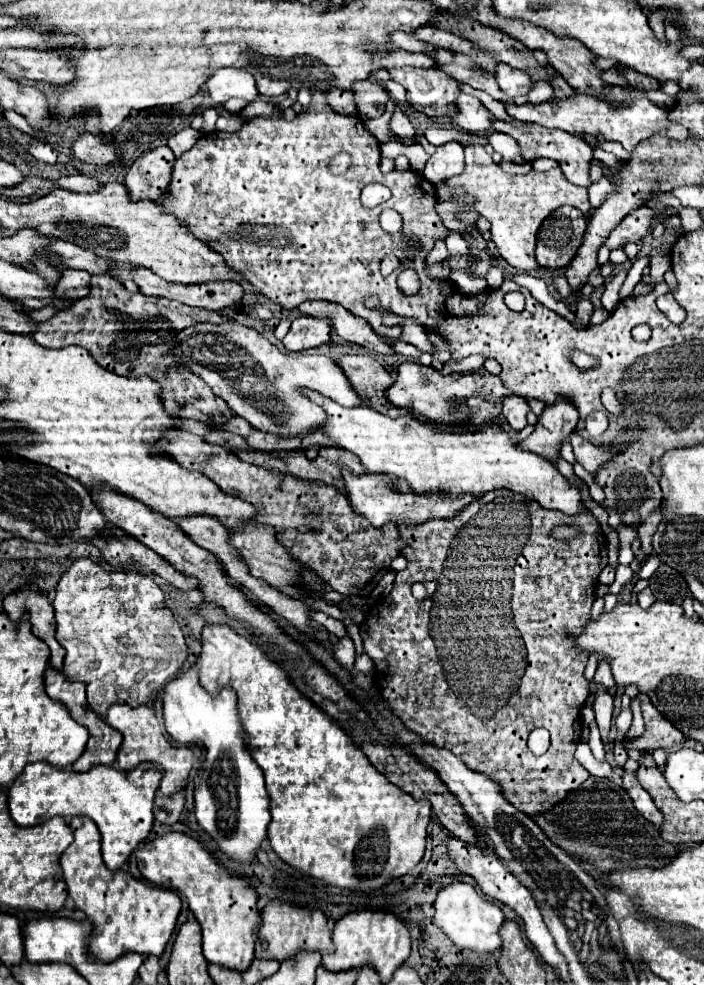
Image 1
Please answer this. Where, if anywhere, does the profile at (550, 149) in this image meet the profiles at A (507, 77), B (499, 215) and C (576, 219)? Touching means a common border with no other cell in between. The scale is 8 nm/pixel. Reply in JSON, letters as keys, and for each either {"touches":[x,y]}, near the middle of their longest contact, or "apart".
{"A":"apart","B":{"touches":[569,180]},"C":"apart"}

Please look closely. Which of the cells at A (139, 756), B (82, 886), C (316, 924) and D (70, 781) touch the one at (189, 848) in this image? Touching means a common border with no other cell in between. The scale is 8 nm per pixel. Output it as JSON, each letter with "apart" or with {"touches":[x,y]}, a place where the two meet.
{"A":"apart","B":{"touches":[162,887]},"C":{"touches":[256,935]},"D":{"touches":[138,846]}}

